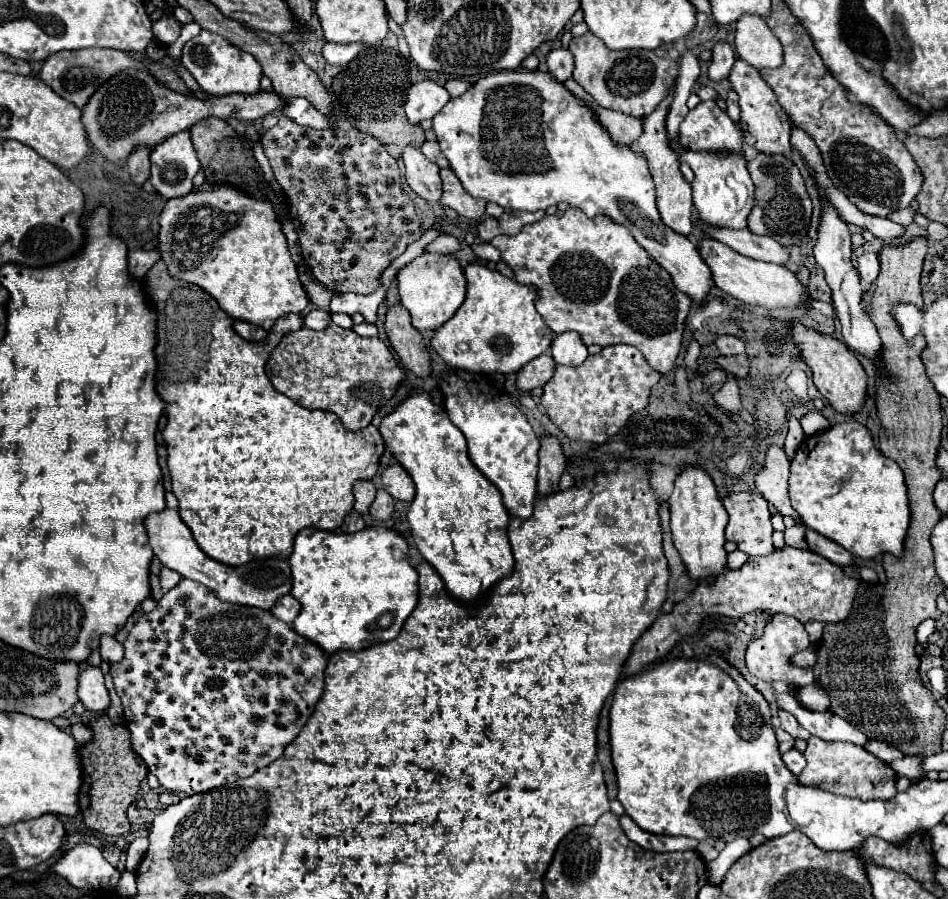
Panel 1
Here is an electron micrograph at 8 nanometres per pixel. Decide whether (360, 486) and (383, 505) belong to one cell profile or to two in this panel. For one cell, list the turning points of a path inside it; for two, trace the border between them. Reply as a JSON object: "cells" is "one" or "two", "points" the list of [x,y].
{"cells":"two","points":[[368,513],[369,509],[371,508],[371,505],[373,504],[373,501],[375,500],[378,487]]}

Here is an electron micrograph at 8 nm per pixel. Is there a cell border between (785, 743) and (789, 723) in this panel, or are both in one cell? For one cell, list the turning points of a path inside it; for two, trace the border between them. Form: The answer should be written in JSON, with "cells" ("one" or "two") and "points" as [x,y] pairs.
{"cells":"two","points":[[781,728],[783,729],[783,731],[789,733],[789,735],[791,735],[791,737],[794,737],[796,740]]}

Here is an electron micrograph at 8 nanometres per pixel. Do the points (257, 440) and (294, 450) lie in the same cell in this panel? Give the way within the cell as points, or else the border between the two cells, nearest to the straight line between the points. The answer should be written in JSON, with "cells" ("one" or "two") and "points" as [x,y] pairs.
{"cells":"one","points":[[273,437],[287,448]]}

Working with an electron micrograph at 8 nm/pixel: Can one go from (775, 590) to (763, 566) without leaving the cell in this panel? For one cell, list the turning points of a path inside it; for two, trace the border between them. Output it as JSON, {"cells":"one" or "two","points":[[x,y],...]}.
{"cells":"one","points":[[766,580]]}

